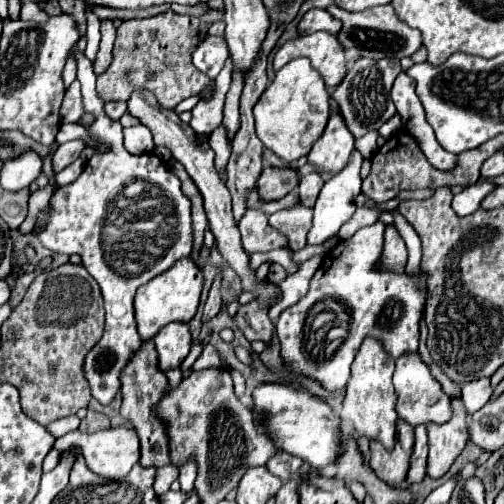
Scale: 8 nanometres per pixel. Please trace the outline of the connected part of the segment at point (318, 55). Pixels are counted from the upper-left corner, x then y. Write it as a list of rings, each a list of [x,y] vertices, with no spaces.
[[[310,33],[286,41],[274,55],[274,71],[296,57],[308,57],[312,67],[322,75],[326,87],[336,87],[346,75],[346,59],[342,45],[332,33]]]

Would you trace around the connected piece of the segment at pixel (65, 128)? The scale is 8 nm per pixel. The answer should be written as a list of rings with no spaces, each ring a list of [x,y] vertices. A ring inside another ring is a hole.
[[[62,123],[60,131],[56,135],[56,141],[64,143],[64,141],[70,141],[70,139],[84,139],[88,147],[92,145],[90,139],[86,139],[86,131],[84,131],[82,125],[78,125],[78,123]]]

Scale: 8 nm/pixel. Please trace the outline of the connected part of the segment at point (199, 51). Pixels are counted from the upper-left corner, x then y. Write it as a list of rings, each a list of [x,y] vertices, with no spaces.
[[[206,37],[200,47],[196,47],[192,55],[192,63],[198,71],[202,71],[208,77],[216,77],[220,69],[224,67],[224,61],[228,57],[228,47],[222,37]]]

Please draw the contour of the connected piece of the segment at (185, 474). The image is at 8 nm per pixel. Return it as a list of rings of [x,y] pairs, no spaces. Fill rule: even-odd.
[[[194,457],[186,459],[178,469],[180,469],[178,481],[180,481],[180,485],[182,485],[182,491],[192,491],[192,489],[194,489],[194,481],[196,481],[196,477],[198,477],[196,459],[194,459]]]

